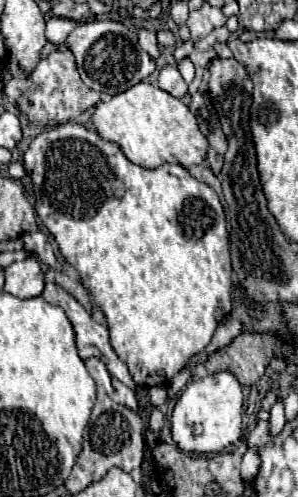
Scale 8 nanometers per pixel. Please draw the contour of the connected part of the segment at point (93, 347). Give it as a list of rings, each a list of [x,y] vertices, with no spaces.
[[[53,282],[45,284],[43,298],[49,304],[55,304],[55,306],[65,310],[65,314],[67,314],[69,322],[73,324],[73,330],[75,330],[75,340],[77,340],[77,350],[79,350],[81,360],[87,360],[91,356],[101,358],[109,366],[111,376],[115,376],[123,384],[135,388],[135,382],[129,376],[127,366],[119,360],[119,356],[111,348],[109,332],[107,332],[105,324],[97,324],[91,318],[91,314],[69,292],[65,292],[59,284],[53,284]]]

